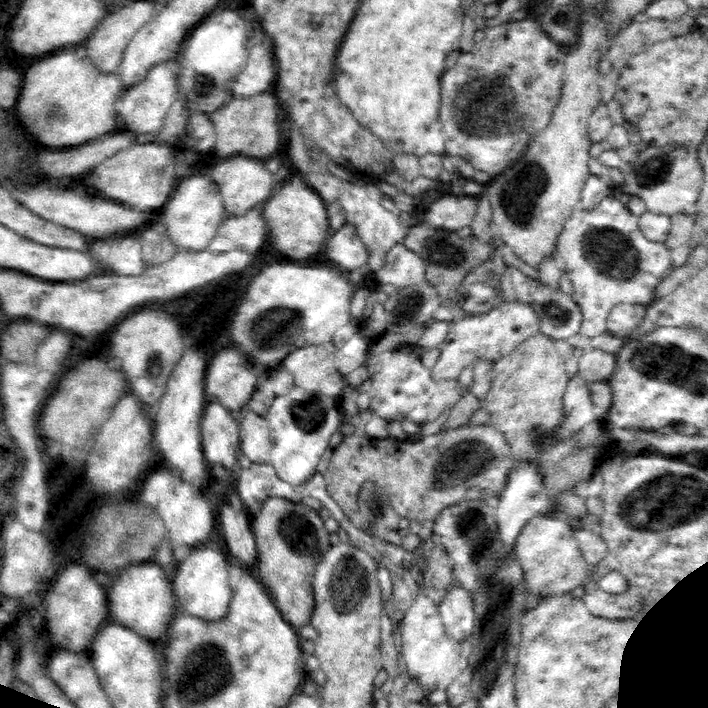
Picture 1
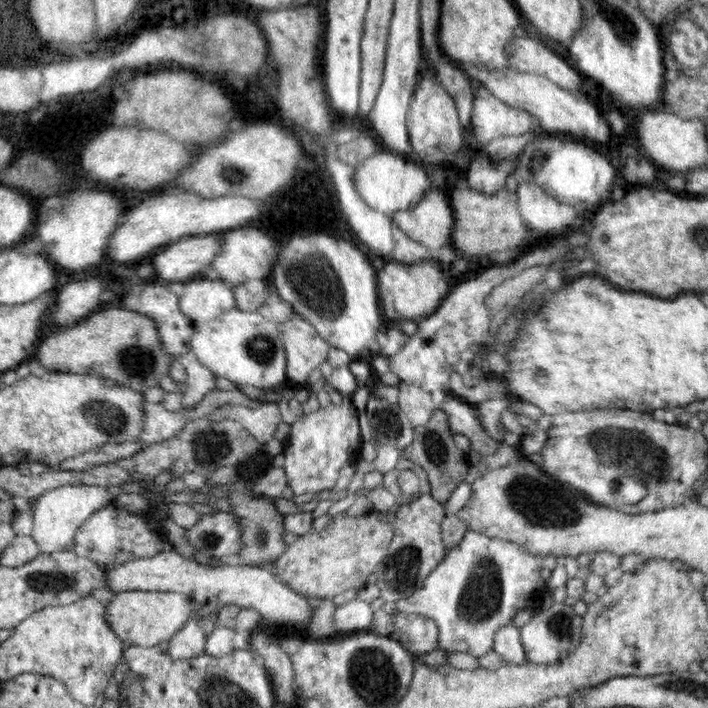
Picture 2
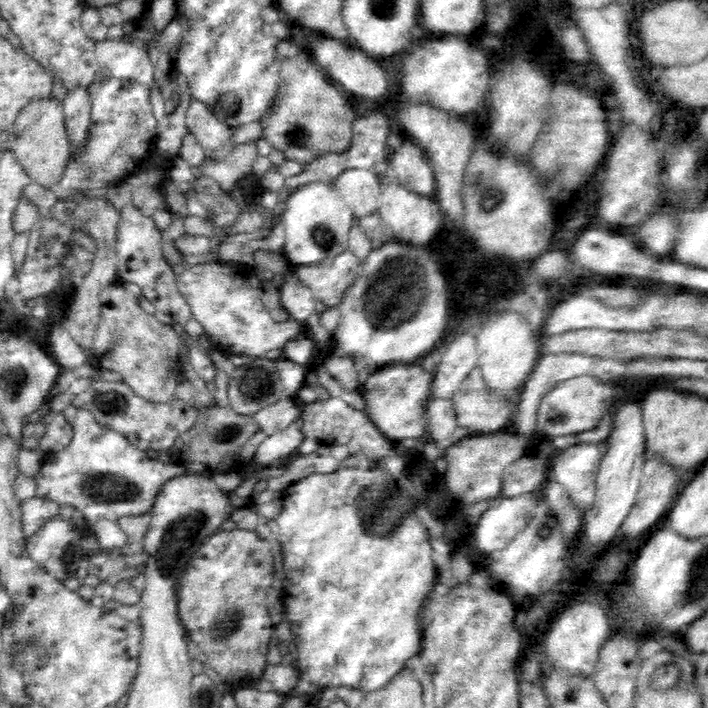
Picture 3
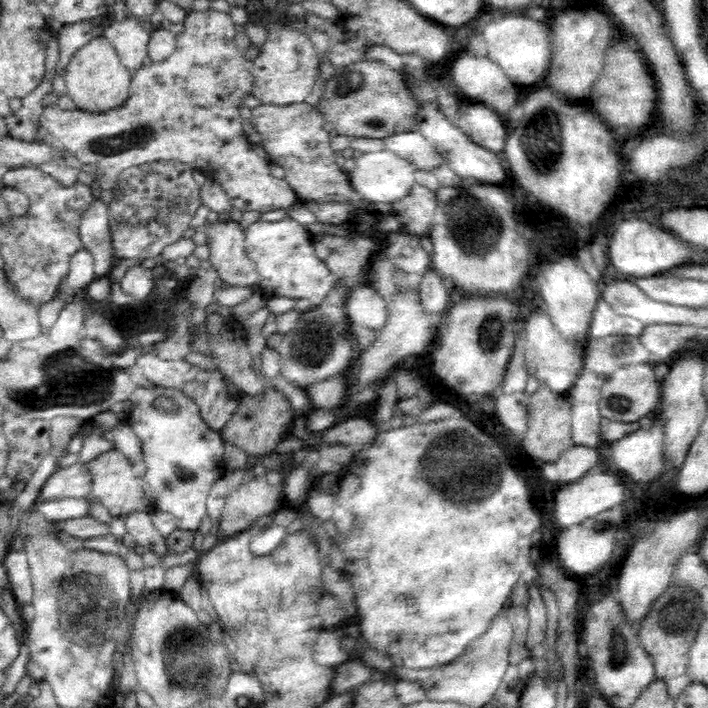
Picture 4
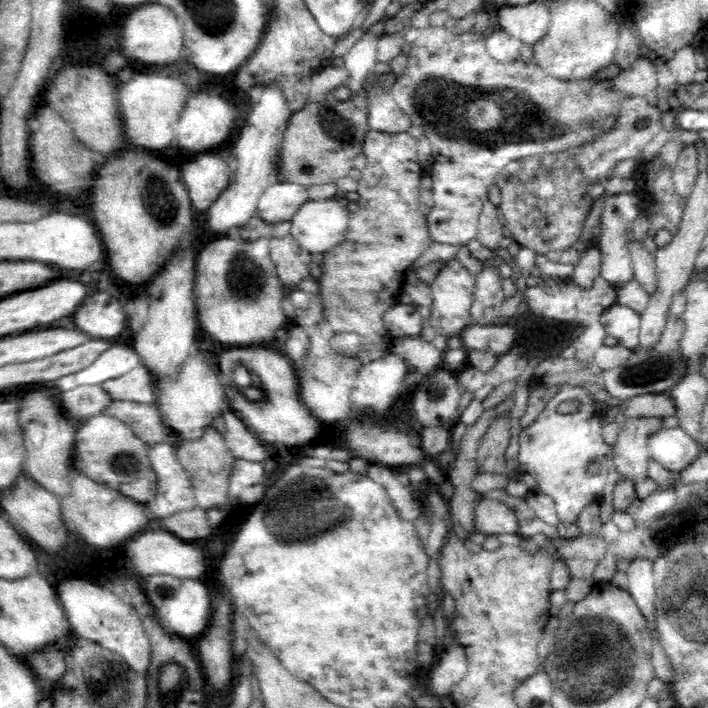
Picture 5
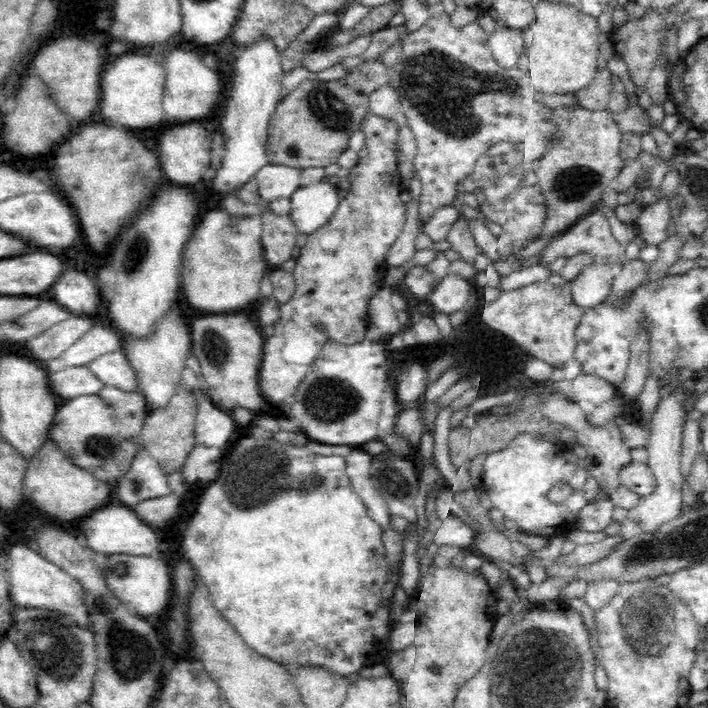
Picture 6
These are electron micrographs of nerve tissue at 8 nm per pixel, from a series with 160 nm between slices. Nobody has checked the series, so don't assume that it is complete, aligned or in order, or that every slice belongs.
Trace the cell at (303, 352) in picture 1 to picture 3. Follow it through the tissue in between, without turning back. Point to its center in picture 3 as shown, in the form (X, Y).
(331, 280)

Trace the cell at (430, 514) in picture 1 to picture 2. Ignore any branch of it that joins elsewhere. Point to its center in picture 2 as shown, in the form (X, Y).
(263, 536)

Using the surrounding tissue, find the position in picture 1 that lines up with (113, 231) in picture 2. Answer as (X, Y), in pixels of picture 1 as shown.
(175, 489)

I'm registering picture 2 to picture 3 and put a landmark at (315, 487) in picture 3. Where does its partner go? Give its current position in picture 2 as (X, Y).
(497, 374)

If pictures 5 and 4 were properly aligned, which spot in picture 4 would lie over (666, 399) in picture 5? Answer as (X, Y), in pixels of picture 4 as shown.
(77, 427)

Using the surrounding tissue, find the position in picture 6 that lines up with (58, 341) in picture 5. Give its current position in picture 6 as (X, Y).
(26, 314)

